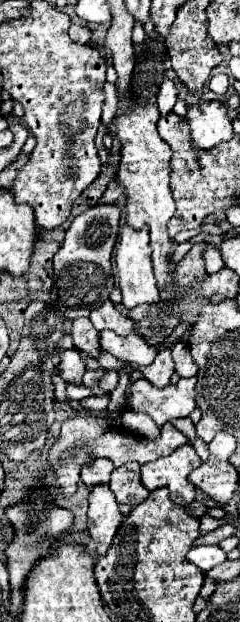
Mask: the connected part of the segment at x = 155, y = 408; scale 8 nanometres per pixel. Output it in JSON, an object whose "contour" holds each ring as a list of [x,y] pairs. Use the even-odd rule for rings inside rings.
{"contour":[[[191,376],[181,378],[177,384],[169,384],[167,388],[157,388],[151,386],[145,378],[135,380],[129,386],[129,394],[125,396],[121,410],[145,412],[161,428],[165,422],[189,416],[193,412],[196,382],[197,377]]]}

